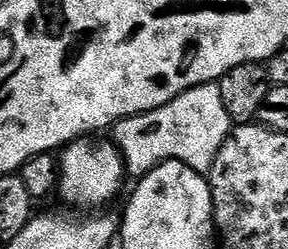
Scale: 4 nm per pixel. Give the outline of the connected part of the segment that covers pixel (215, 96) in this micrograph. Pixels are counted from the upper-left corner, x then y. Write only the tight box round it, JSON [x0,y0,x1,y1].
[114,83,234,177]

